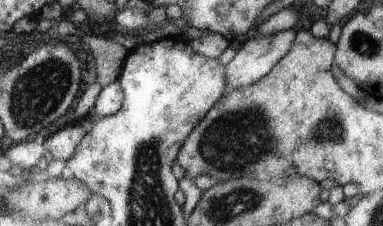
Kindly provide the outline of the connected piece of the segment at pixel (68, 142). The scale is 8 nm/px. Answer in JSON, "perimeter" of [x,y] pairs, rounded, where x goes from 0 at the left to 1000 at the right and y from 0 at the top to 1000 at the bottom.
{"perimeter":[[[225,540],[175,549],[125,606],[115,642],[133,673],[136,704],[172,717],[191,695],[227,580]]]}

